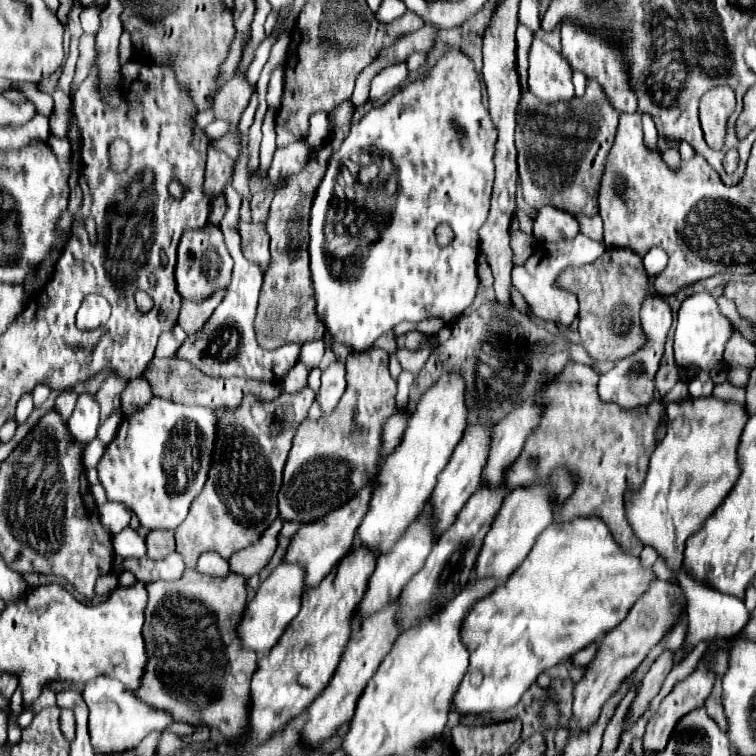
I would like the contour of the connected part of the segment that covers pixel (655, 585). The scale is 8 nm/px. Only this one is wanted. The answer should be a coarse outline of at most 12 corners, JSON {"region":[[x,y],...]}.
{"region":[[654,578],[602,638],[574,686],[564,750],[600,718],[620,682],[674,628],[678,588]]}

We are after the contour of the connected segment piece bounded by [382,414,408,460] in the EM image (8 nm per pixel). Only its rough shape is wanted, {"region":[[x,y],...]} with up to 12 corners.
{"region":[[394,414],[382,430],[382,460],[400,444],[408,414]]}

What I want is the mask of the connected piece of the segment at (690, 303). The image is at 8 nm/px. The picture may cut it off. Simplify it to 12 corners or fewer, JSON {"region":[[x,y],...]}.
{"region":[[710,294],[688,296],[678,310],[678,366],[712,370],[730,322]]}

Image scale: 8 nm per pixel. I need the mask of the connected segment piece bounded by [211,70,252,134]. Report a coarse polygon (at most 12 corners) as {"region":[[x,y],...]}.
{"region":[[244,74],[222,85],[212,96],[216,119],[230,124],[236,134],[240,116],[250,100],[252,88]]}

